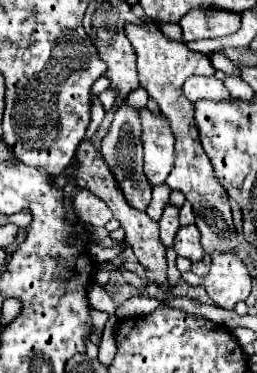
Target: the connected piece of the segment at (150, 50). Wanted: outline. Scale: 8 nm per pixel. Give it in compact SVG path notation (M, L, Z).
M142 20L140 24L126 24L126 36L132 42L136 54L138 54L138 76L140 86L148 90L150 98L158 102L162 114L168 118L172 134L176 138L174 144L174 168L170 176L166 178L166 184L174 190L182 190L186 200L194 206L196 214L196 226L202 234L202 246L206 254L212 252L234 252L238 232L232 222L230 202L226 190L218 184L212 172L212 164L200 144L196 126L194 126L194 104L188 102L182 96L182 84L186 76L200 74L200 76L212 76L214 68L206 54L190 50L182 42L174 42L168 36L162 34L158 20Z

